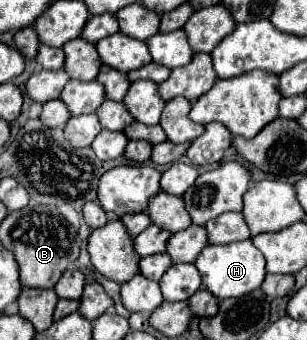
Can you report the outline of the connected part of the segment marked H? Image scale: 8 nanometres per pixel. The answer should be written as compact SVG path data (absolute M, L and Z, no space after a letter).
M252 239L228 245L208 245L202 249L194 263L202 275L202 285L210 289L218 299L240 297L254 289L258 289L266 277L266 259L258 247L254 247Z

